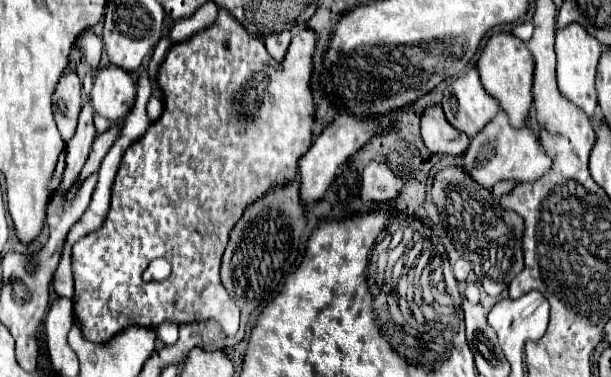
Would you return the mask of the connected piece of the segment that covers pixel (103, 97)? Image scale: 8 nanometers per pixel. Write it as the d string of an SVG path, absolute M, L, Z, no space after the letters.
M109 65L97 71L91 89L91 103L99 115L111 121L119 121L133 109L135 99L137 73L129 75L129 71L117 65Z

